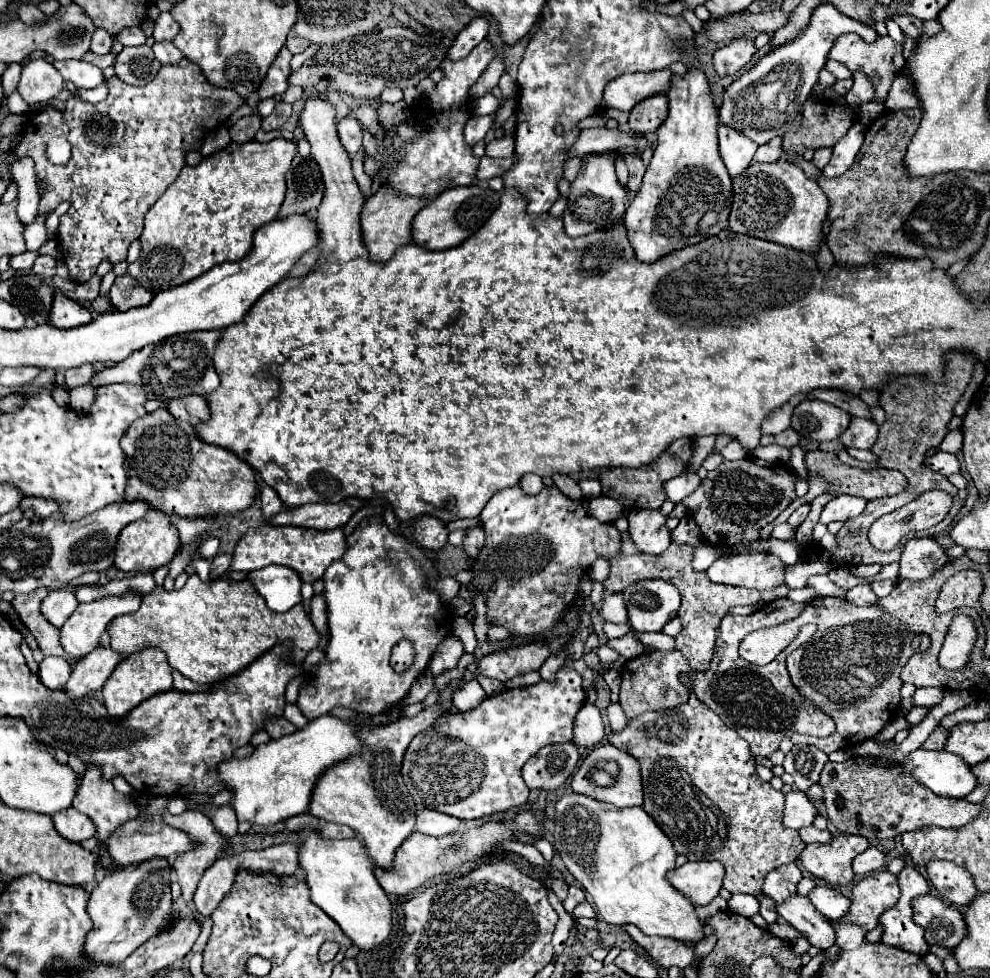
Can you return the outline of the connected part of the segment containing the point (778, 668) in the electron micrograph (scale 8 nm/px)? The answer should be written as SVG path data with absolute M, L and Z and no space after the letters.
M775 599L751 615L723 617L719 639L715 645L715 655L709 669L703 673L691 673L695 697L701 703L705 703L711 711L715 711L729 727L733 727L749 743L751 753L755 757L759 755L769 757L773 751L779 749L781 739L791 737L791 733L807 733L815 737L825 737L835 731L833 719L825 715L819 707L815 707L813 701L805 701L803 695L795 691L795 685L789 679L785 661L781 661L783 655L789 655L795 647L799 647L797 643L805 643L803 635L799 635L787 649L783 649L775 657L775 661L771 661L765 667L751 665L745 659L741 659L737 653L737 647L747 634L760 628L787 623L795 619L803 611L803 607L805 607L803 603L795 603L791 599Z

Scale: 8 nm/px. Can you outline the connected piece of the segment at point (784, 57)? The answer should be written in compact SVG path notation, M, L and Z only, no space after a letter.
M823 5L817 7L811 15L811 23L801 35L775 49L769 51L763 59L759 59L747 73L743 73L737 81L733 81L723 93L723 105L719 107L719 123L733 127L735 131L747 135L757 145L765 145L773 137L783 137L801 127L801 111L803 105L817 83L817 73L827 61L827 53L833 47L833 41L843 33L857 33L867 43L877 39L877 33L871 25L841 15L835 7Z

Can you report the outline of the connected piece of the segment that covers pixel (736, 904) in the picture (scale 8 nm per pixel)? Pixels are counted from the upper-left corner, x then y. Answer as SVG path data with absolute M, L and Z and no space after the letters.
M733 895L729 899L729 911L743 917L753 917L759 913L759 899L751 895Z

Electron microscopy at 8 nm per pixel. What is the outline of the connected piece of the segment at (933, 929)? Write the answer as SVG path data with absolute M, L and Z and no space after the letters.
M933 893L919 895L911 901L913 921L925 929L925 941L929 945L941 945L947 949L955 949L967 933L965 921L961 913L943 903L941 897Z

